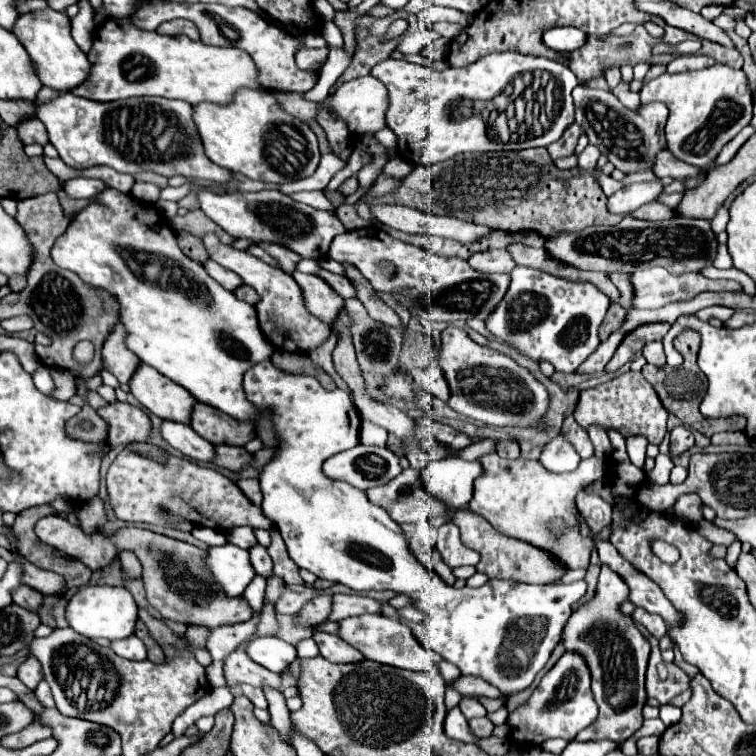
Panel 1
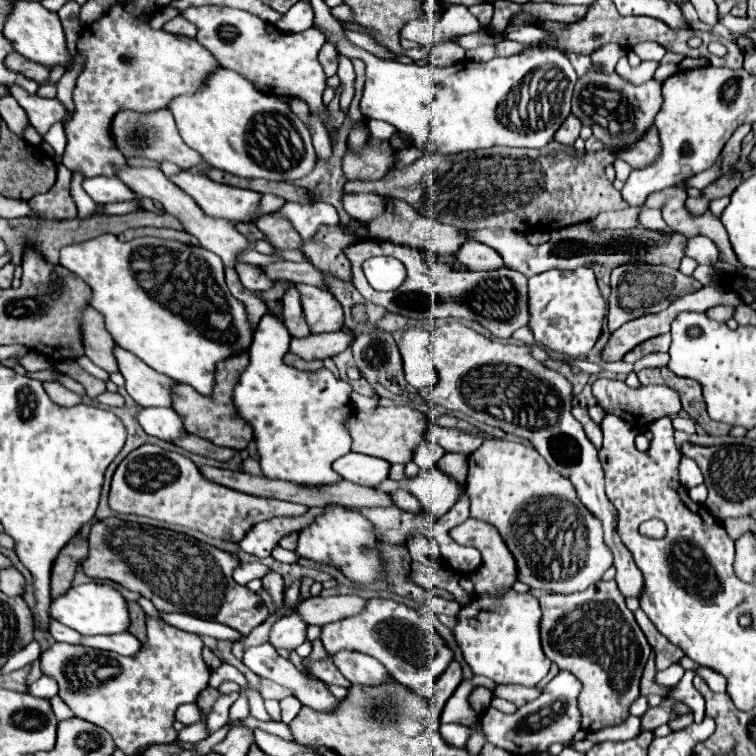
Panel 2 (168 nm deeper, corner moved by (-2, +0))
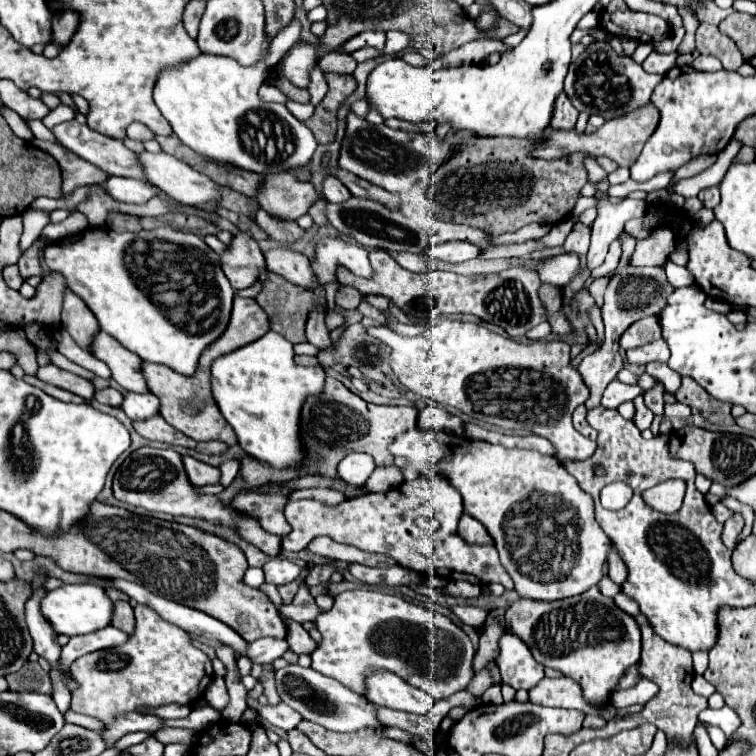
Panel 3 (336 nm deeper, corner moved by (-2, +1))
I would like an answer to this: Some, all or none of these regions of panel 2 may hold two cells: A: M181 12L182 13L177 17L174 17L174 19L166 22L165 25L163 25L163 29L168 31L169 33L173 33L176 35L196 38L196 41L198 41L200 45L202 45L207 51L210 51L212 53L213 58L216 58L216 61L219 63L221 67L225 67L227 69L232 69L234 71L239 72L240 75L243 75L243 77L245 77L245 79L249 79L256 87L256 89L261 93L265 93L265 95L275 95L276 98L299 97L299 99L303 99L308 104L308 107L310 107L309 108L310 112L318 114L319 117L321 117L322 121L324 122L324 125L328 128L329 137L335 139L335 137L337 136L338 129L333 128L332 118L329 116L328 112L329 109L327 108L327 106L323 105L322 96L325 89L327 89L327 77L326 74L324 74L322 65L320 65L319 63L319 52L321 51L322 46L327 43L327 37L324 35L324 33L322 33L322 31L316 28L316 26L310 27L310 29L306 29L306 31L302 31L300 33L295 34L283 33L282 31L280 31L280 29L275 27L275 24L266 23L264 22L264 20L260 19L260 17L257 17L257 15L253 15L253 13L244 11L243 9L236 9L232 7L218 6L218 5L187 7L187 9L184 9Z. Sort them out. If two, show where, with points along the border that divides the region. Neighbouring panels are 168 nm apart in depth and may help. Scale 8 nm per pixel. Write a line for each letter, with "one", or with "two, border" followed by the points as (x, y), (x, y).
A: two, border (181, 13), (196, 27), (195, 37)

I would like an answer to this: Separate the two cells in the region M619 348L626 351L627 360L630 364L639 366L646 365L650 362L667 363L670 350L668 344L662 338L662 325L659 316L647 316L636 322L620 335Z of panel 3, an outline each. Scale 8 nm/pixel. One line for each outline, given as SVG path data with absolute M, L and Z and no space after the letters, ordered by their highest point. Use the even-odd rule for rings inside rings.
M647 316L636 322L620 335L619 348L625 351L645 346L662 338L662 325L659 316Z
M659 338L654 342L650 342L645 346L639 346L626 351L627 360L630 364L639 366L646 365L650 362L667 363L670 350L668 344L663 338Z

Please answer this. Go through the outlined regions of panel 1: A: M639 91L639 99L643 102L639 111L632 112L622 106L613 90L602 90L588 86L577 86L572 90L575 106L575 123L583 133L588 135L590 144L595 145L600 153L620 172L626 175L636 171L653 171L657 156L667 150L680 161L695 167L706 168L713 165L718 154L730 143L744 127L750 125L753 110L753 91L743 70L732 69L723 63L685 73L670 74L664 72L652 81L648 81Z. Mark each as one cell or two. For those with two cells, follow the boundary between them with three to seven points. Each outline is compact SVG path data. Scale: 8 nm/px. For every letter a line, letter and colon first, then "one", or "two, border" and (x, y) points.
A: two, border (643, 104), (659, 101), (667, 108), (668, 114), (664, 125), (667, 149)

